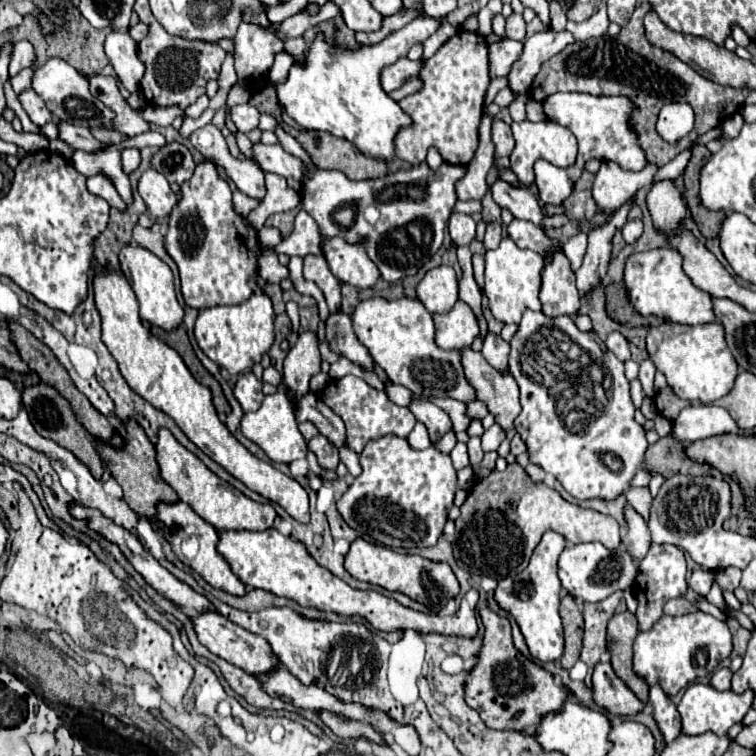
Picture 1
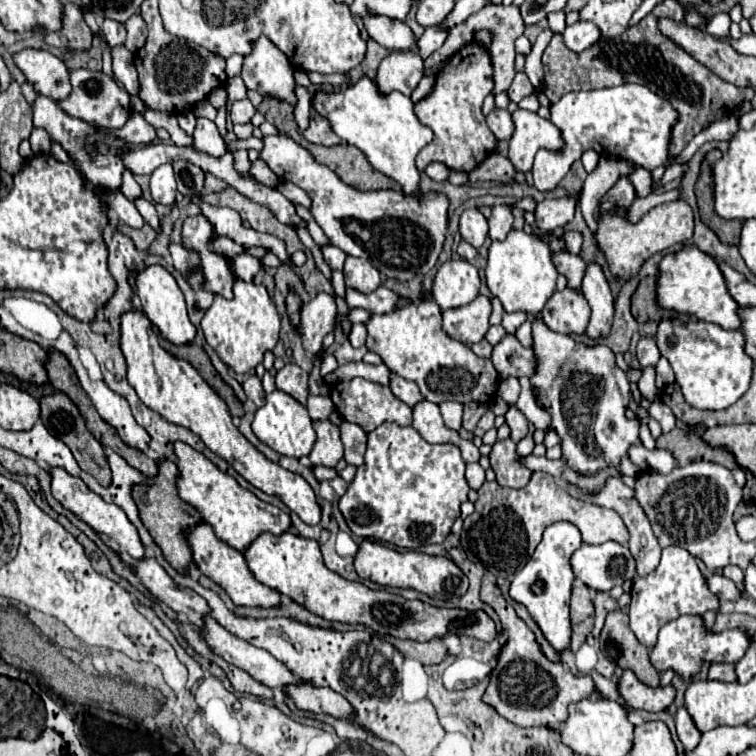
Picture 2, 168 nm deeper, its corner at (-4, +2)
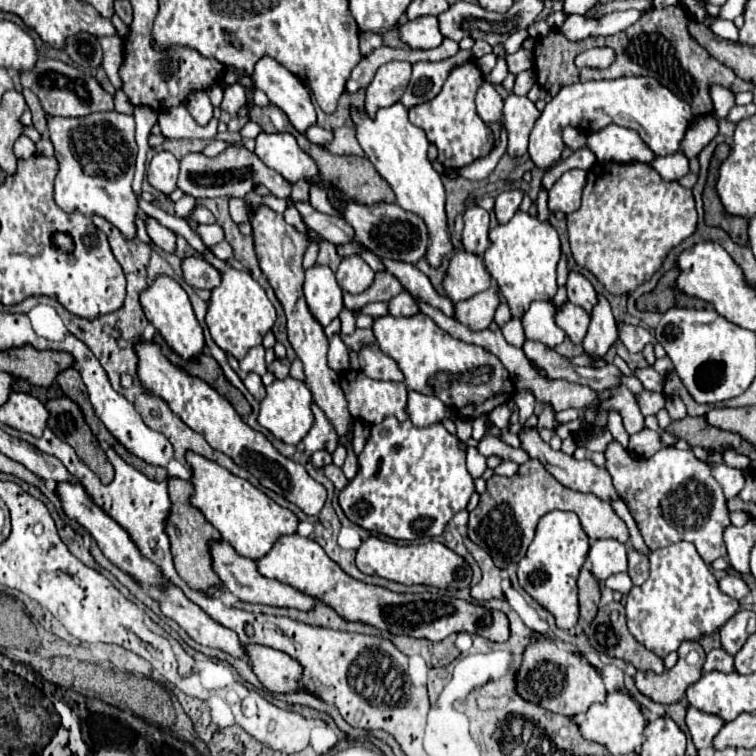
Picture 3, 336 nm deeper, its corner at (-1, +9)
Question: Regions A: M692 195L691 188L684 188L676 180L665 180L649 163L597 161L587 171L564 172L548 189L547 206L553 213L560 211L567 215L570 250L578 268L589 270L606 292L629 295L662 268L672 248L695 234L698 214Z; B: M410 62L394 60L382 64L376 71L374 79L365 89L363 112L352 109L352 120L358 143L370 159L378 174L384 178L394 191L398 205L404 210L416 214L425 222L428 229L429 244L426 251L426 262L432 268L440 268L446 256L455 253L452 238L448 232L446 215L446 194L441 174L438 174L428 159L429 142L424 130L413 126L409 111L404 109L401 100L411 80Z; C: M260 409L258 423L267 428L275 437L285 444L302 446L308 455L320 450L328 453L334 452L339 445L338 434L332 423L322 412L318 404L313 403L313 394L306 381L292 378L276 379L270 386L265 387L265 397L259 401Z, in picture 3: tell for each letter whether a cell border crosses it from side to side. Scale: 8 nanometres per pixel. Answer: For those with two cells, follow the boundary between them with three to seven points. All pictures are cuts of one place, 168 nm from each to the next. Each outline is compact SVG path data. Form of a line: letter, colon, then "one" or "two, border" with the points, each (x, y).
A: two, border (587, 171), (580, 196), (580, 204), (567, 215)
B: two, border (398, 102), (382, 107), (373, 118), (369, 117), (363, 110)
C: two, border (313, 403), (310, 406), (313, 423), (301, 439), (301, 445)

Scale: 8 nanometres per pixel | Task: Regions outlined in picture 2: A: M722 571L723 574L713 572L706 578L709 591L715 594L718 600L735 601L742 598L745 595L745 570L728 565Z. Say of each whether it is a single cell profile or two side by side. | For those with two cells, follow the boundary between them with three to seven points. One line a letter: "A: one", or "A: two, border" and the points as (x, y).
A: two, border (722, 574), (734, 584), (743, 594)

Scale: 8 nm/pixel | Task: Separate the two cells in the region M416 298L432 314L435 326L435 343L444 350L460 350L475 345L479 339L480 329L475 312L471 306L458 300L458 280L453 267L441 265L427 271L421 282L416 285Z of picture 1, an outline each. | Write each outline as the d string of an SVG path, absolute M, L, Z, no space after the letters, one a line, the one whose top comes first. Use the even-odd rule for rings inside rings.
M442 264L427 271L416 285L416 298L431 314L453 310L458 300L458 280L453 267Z
M461 300L455 302L453 310L432 314L435 326L435 343L444 350L460 350L475 345L480 329L475 312Z

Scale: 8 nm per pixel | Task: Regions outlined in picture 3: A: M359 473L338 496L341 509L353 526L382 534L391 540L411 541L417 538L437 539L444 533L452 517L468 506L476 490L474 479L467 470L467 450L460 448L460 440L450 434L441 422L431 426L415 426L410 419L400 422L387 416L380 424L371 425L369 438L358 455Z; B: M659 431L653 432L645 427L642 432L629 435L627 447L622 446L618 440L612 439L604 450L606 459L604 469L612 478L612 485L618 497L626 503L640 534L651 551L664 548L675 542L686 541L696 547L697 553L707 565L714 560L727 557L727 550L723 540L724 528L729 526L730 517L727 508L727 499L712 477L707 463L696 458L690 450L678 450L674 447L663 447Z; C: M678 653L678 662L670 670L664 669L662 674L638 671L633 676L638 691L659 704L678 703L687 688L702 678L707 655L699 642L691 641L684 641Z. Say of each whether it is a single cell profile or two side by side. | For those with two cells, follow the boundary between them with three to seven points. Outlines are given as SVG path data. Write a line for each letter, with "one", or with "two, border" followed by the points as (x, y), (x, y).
A: one
B: two, border (627, 447), (627, 451), (640, 461), (647, 460), (662, 447)
C: one

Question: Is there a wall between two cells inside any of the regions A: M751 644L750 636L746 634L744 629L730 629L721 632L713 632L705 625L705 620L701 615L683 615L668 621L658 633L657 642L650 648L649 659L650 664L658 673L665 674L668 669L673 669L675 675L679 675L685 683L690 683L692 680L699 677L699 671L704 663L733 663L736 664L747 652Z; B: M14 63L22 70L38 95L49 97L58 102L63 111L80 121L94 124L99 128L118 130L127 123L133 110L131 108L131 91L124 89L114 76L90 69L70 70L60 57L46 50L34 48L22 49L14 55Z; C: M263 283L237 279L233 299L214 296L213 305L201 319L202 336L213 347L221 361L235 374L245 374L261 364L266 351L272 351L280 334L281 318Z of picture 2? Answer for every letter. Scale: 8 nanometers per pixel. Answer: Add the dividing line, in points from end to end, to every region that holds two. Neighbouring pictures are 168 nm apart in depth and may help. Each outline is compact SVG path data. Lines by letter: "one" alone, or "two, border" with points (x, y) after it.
A: one
B: two, border (70, 70), (70, 94), (65, 99), (57, 101)
C: one

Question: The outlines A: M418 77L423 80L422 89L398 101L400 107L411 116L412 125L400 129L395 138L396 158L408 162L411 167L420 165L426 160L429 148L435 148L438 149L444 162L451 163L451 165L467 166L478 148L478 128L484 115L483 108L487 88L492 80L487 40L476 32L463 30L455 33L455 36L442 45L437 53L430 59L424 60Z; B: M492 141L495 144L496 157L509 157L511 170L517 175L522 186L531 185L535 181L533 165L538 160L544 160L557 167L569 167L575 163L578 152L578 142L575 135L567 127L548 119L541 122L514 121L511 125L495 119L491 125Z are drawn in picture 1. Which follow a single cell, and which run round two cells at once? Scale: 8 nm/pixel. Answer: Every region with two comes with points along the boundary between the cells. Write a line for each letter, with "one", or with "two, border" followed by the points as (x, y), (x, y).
A: one
B: two, border (510, 125), (514, 146), (509, 157)

